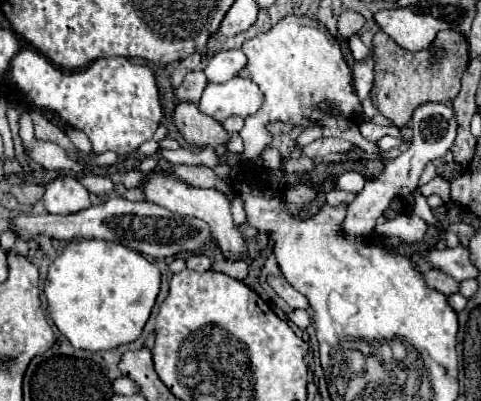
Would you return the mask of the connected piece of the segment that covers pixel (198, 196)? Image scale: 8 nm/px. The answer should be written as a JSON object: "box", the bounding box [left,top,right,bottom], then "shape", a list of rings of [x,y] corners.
{"box":[145,173,249,263],"shape":[[[153,173],[151,179],[149,179],[149,183],[145,185],[145,197],[147,197],[147,201],[151,201],[155,205],[161,205],[161,207],[165,207],[165,209],[169,209],[173,213],[181,213],[181,215],[203,219],[209,225],[209,229],[211,229],[211,239],[217,243],[217,247],[221,249],[221,253],[223,253],[223,257],[227,261],[231,261],[231,263],[233,261],[241,261],[249,253],[247,241],[243,239],[241,231],[233,223],[229,201],[227,201],[227,197],[223,193],[219,193],[215,189],[197,189],[197,187],[191,187],[187,183],[181,183],[173,175]]]}

